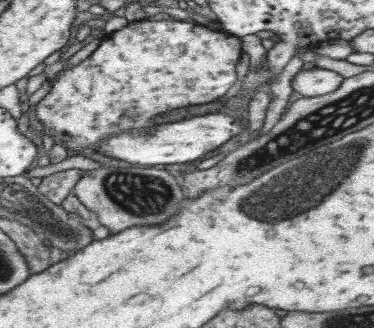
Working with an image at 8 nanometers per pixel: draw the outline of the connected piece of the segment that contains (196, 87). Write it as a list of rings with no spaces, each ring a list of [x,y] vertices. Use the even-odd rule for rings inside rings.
[[[142,20],[133,21],[122,28],[112,32],[100,42],[100,46],[96,48],[96,51],[89,57],[80,62],[80,64],[71,67],[70,69],[64,69],[60,76],[56,76],[52,81],[52,88],[50,91],[36,104],[36,116],[43,126],[45,133],[50,134],[56,142],[61,142],[66,149],[74,154],[80,154],[82,150],[90,148],[95,152],[99,152],[99,146],[102,141],[109,139],[110,135],[117,135],[122,130],[130,130],[130,128],[138,128],[138,130],[146,130],[150,124],[150,118],[156,116],[156,114],[162,114],[162,112],[168,112],[168,110],[174,110],[174,108],[182,108],[182,106],[192,106],[195,104],[206,104],[207,102],[216,101],[224,97],[226,92],[236,84],[238,80],[238,74],[236,73],[236,64],[240,60],[240,56],[243,53],[241,38],[231,35],[224,30],[215,31],[201,26],[197,23],[188,23],[178,20]]]

